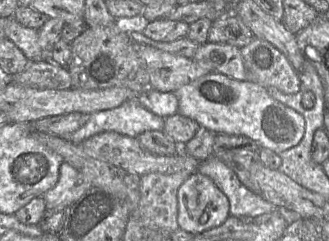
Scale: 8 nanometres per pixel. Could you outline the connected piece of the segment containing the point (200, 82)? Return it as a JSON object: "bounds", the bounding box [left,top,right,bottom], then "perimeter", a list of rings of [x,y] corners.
{"bounds":[174,73,304,154],"perimeter":[[[209,73],[183,85],[174,94],[178,99],[178,113],[196,121],[201,129],[248,137],[260,148],[276,154],[298,145],[304,136],[303,116],[272,98],[265,87],[254,81]]]}

